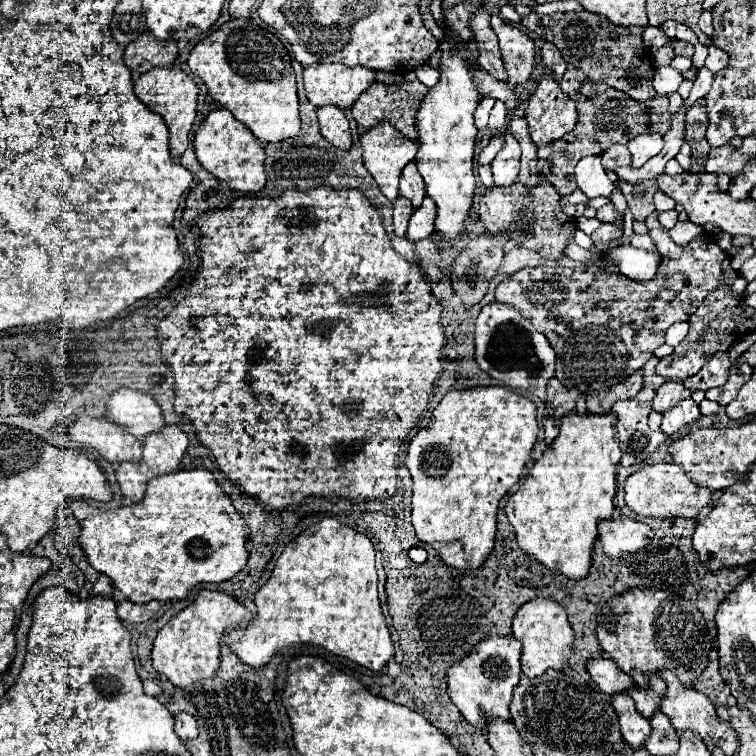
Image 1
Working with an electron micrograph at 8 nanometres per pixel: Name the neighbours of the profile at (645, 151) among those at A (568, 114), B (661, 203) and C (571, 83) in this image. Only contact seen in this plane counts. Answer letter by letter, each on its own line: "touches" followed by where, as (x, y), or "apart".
A: apart
B: apart
C: touches (644, 133)

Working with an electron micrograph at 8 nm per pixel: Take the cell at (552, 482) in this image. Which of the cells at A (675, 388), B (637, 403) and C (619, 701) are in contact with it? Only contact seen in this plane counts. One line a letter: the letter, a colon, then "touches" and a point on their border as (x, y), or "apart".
A: apart
B: touches (616, 435)
C: apart

